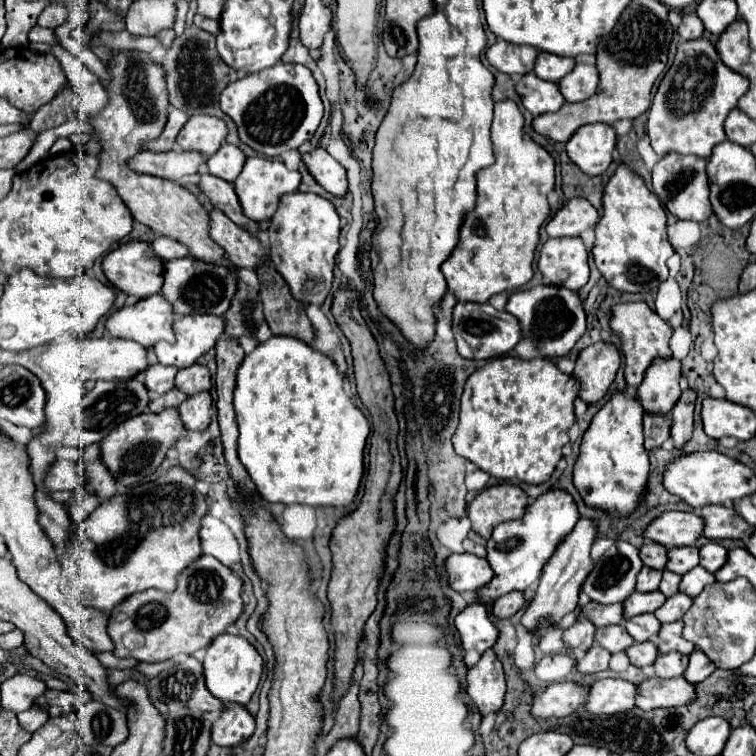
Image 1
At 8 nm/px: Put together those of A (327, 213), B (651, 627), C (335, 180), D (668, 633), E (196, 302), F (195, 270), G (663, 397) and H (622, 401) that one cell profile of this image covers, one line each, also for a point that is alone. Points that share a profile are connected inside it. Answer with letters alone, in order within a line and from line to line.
A
B
C
D
E F
G
H

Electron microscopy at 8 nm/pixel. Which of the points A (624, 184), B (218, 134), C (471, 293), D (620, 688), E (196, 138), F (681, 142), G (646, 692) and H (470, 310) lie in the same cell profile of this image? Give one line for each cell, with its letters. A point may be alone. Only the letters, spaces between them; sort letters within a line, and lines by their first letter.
A
B E
C
D
F
G
H

